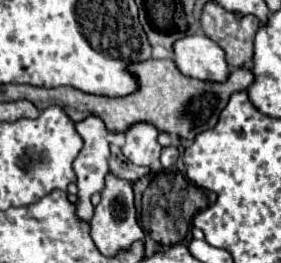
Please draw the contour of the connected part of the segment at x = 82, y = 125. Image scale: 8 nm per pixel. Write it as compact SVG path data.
M89 116L83 122L77 122L75 130L83 138L83 148L73 162L73 170L77 174L77 188L79 188L75 206L77 206L77 218L89 224L93 216L91 196L105 188L103 180L109 172L107 168L107 160L109 160L107 134L109 132L105 124L95 116Z

